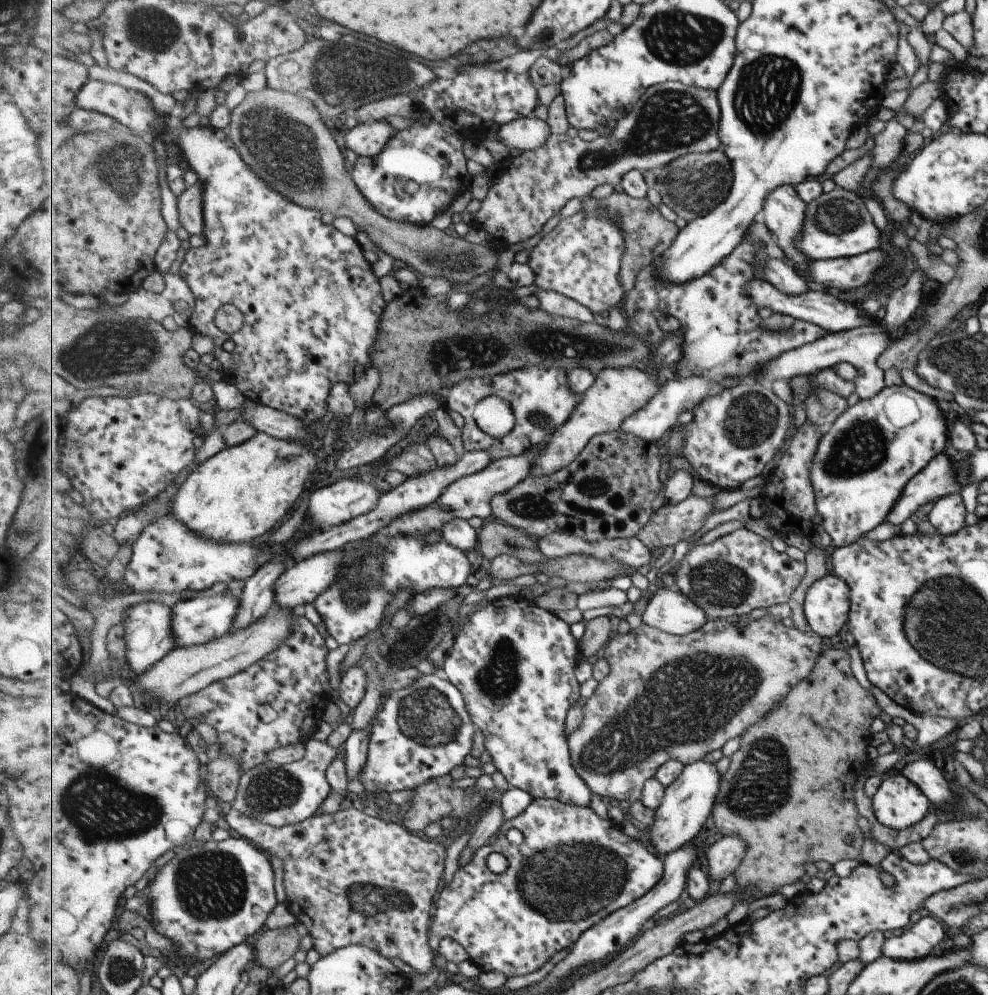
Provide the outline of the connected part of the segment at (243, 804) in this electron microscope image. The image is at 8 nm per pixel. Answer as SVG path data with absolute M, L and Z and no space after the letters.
M311 738L305 743L305 753L300 761L284 765L269 761L246 772L242 776L232 809L273 828L283 828L311 819L320 813L321 804L331 794L325 771L337 759L339 752L339 747L333 748L327 742Z

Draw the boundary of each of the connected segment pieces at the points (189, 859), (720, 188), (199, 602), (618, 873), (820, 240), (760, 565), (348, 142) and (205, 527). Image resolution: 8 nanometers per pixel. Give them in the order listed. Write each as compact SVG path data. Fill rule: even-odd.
M245 837L229 838L223 842L207 841L205 844L194 843L189 846L180 847L180 851L170 855L159 864L155 878L151 880L148 887L145 888L147 896L147 907L151 918L151 926L161 936L168 938L174 945L176 950L170 949L170 954L175 954L181 958L188 966L191 964L202 964L204 960L210 959L212 956L219 954L224 955L228 950L236 947L238 944L246 942L248 939L254 939L262 930L265 929L267 919L272 914L273 909L278 905L277 894L275 894L275 874L273 874L273 866L269 861L270 855L263 849L257 847L252 841Z
M723 148L709 154L688 154L677 158L671 164L657 169L659 174L656 190L661 202L670 208L676 217L688 222L694 221L699 214L709 214L723 204L731 195L734 184L732 160L729 160Z
M221 593L219 596L201 596L192 600L179 601L173 607L173 636L177 638L176 648L189 648L189 646L201 646L209 644L217 638L225 636L235 624L237 612L239 612L239 600L237 596Z
M550 798L534 799L523 814L519 814L519 816L513 820L504 822L495 838L481 848L481 850L475 854L475 858L473 858L465 868L457 870L451 883L442 889L441 896L438 896L437 912L435 920L433 920L433 926L431 926L431 940L429 940L429 942L437 949L443 938L453 938L453 940L457 940L457 942L469 952L470 960L481 971L502 972L507 978L513 978L513 976L527 976L527 974L531 974L531 972L541 970L557 952L561 952L561 950L573 946L580 939L580 936L585 934L585 931L588 931L591 926L601 923L615 911L619 911L625 906L628 907L632 902L635 902L635 900L643 898L643 896L651 892L663 878L664 860L661 860L659 856L655 856L643 842L639 842L639 840L632 836L627 836L619 824L616 824L613 820L601 818L599 814L593 810L593 807L573 806L573 804L565 804L565 802L561 802L561 800L553 800ZM513 828L519 830L523 835L523 840L519 845L511 844L511 842L507 840L507 832ZM493 852L501 853L508 861L507 869L501 874L491 872L489 864L487 864L487 858L489 858L489 854Z
M835 185L830 192L821 193L813 202L808 202L803 238L797 240L797 248L809 258L809 261L849 258L879 248L881 233L867 212L862 197Z
M743 527L723 535L709 544L693 545L674 571L675 587L687 594L695 604L705 608L710 619L746 618L757 608L770 609L778 604L790 604L793 592L800 587L808 571L806 560L789 558L785 552L777 552L770 540Z
M386 121L357 124L344 135L345 145L358 156L377 156L397 134Z
M258 431L252 439L227 447L192 471L179 488L170 514L209 540L227 544L257 540L294 508L309 474L319 471L318 454L301 440L281 440Z

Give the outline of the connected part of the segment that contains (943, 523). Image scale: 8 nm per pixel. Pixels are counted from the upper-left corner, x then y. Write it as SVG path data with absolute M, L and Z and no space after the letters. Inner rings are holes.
M951 493L934 502L927 514L927 521L937 534L951 536L963 528L965 514L965 507L959 493Z

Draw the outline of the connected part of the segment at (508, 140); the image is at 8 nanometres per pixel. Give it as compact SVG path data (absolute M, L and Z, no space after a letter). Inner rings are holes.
M532 114L505 124L499 130L499 140L509 148L531 151L545 146L552 134L551 126Z

